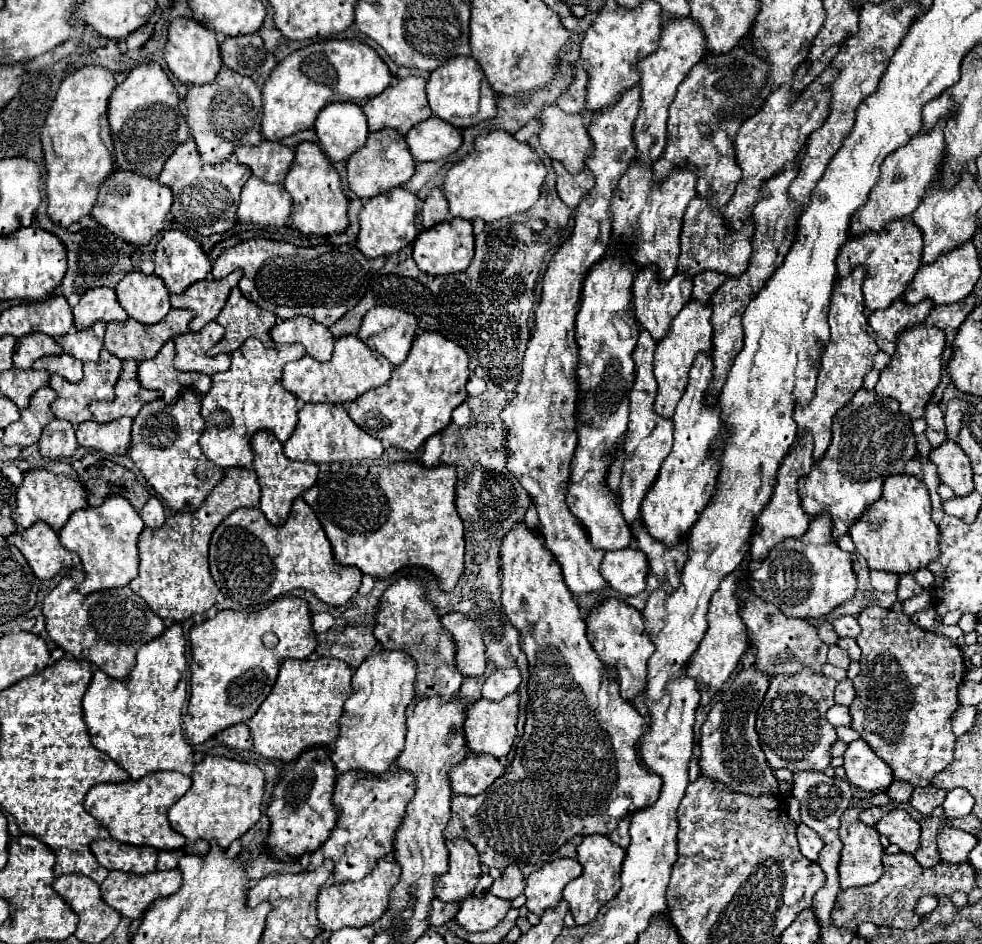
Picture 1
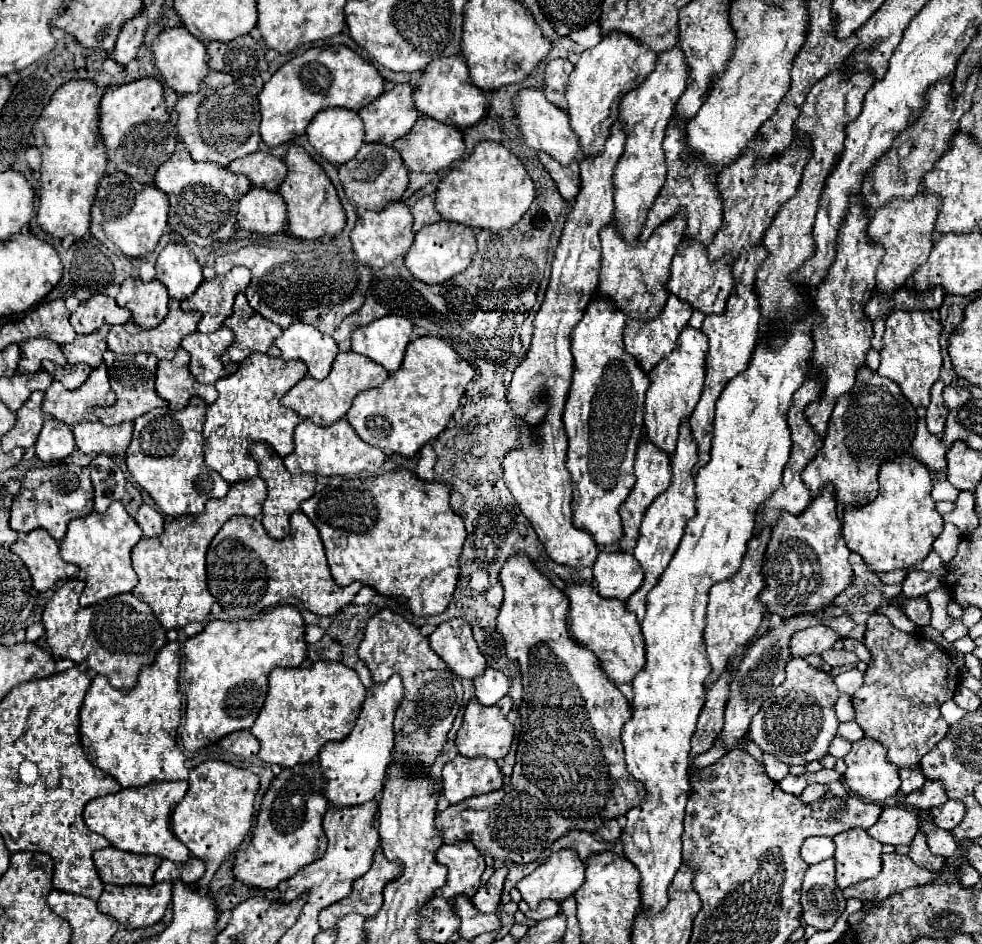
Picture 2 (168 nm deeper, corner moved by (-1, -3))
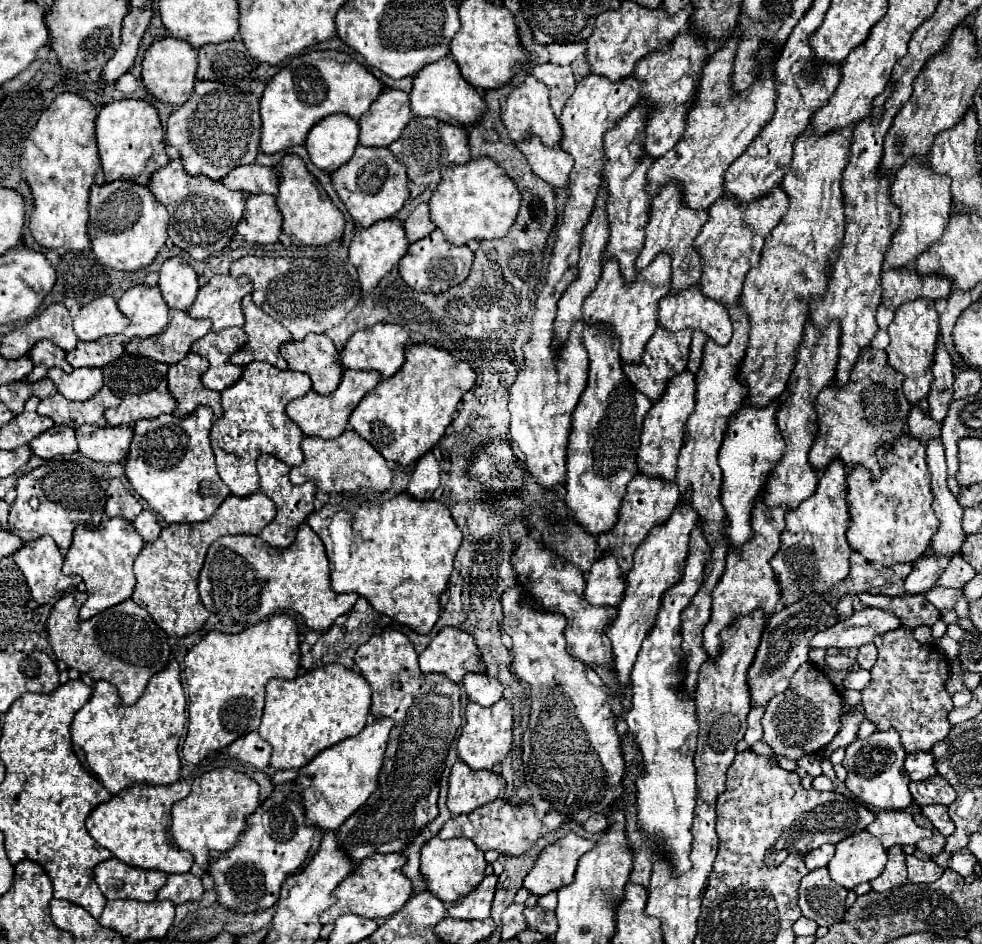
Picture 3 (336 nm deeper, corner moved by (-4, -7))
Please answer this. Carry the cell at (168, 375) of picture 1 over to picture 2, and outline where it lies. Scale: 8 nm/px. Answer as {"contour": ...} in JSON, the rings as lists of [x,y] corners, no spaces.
{"contour":[[[179,348],[173,360],[161,360],[157,366],[157,394],[169,402],[171,410],[181,410],[191,396],[201,396],[207,404],[217,400],[215,386],[199,384],[189,372],[189,354]]]}

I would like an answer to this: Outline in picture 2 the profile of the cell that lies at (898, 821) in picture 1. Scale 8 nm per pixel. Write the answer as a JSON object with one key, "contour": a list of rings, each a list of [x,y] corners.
{"contour":[[[885,806],[879,820],[867,832],[881,844],[911,844],[917,834],[917,816],[901,806]]]}

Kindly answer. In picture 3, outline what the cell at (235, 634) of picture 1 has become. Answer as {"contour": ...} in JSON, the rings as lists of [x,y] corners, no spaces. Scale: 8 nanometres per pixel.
{"contour":[[[274,614],[239,634],[208,632],[184,658],[188,684],[188,736],[182,754],[198,764],[208,752],[256,730],[264,710],[264,690],[270,678],[296,678],[300,668],[300,632],[288,614]]]}

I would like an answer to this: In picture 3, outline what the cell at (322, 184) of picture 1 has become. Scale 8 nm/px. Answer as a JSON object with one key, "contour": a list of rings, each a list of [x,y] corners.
{"contour":[[[286,154],[278,164],[278,178],[280,178],[280,192],[276,196],[276,204],[284,218],[284,232],[298,246],[324,246],[332,240],[342,238],[344,234],[344,214],[332,204],[330,196],[322,188],[322,184],[308,172],[306,164],[296,154]]]}

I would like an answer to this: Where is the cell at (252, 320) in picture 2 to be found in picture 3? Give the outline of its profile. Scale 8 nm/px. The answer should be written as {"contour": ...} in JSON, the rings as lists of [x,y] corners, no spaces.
{"contour":[[[250,294],[242,300],[242,312],[246,316],[242,330],[248,334],[248,342],[232,354],[232,362],[244,366],[254,360],[264,360],[276,368],[288,368],[286,360],[280,354],[280,346],[292,340],[290,332],[284,326],[276,324],[276,320],[272,320],[268,314],[264,314],[252,302]]]}

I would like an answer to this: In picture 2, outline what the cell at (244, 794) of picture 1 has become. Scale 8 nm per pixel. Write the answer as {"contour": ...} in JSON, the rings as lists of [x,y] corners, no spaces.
{"contour":[[[207,760],[189,772],[187,782],[189,790],[173,810],[171,826],[175,836],[189,848],[189,852],[199,860],[205,860],[207,870],[197,882],[197,886],[203,890],[207,888],[219,864],[241,846],[247,832],[251,830],[259,778],[253,772],[237,768],[233,764]]]}

